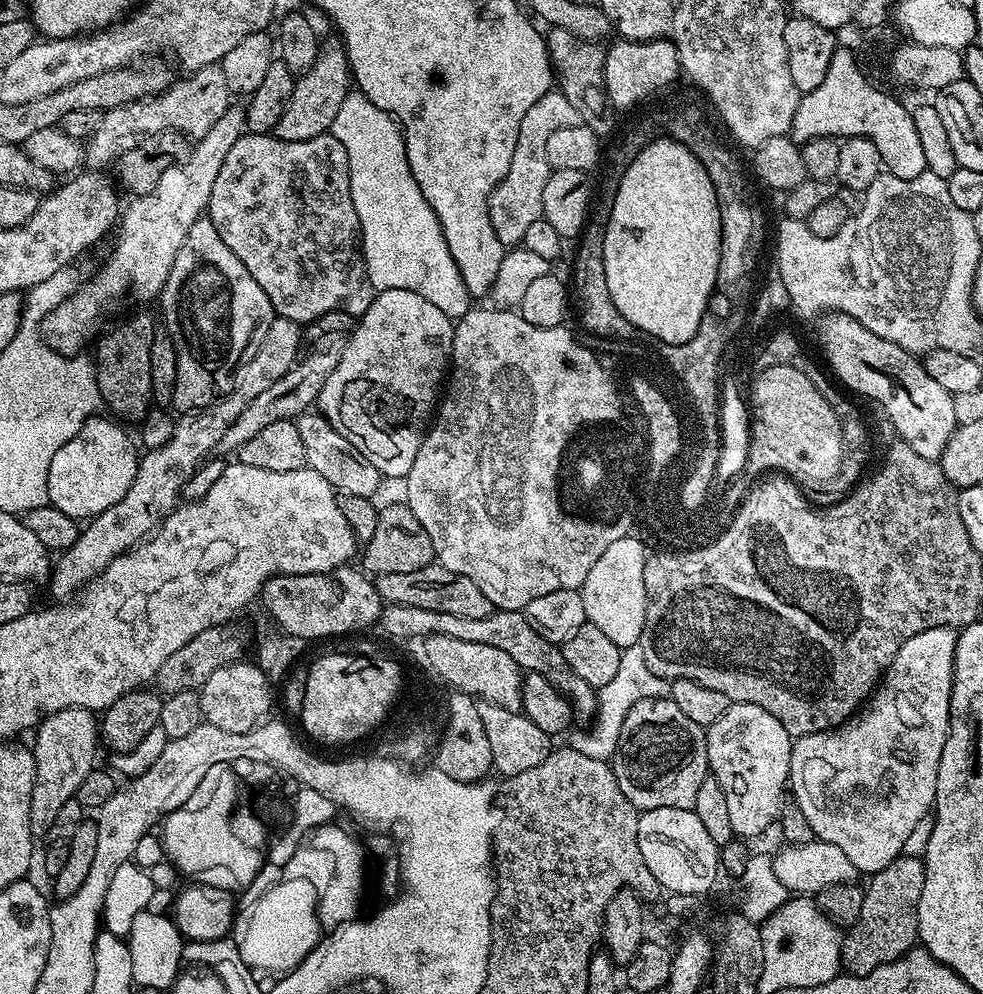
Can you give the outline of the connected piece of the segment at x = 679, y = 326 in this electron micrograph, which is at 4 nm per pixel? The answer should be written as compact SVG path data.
M671 138L650 142L628 164L631 172L625 177L619 200L616 200L605 249L608 284L616 304L628 319L665 340L685 340L696 328L696 321L705 316L701 311L704 296L714 296L717 291L722 226L714 182L710 182L710 174L706 174L699 158L687 146Z

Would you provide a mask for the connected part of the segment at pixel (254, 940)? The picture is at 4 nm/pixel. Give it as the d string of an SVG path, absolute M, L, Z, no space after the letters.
M304 878L277 882L249 909L250 916L238 942L239 961L245 967L275 974L286 974L301 964L322 938L317 914L319 893Z

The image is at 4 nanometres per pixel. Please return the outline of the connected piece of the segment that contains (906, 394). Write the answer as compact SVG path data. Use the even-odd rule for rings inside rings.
M828 312L819 317L818 323L820 348L832 367L831 375L850 391L881 404L903 443L922 454L922 458L939 461L946 442L950 442L958 427L952 395L926 374L923 363L913 353L886 338L878 338L878 334L866 330L862 322L841 312Z

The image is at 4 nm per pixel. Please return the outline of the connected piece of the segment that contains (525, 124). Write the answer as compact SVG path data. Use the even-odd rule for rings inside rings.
M558 90L542 94L530 110L522 117L522 126L518 126L518 142L514 146L514 158L510 158L510 170L506 170L506 178L498 182L496 189L488 199L490 222L494 226L494 234L498 234L498 242L505 246L516 246L526 238L526 229L543 217L542 190L546 190L546 182L553 172L546 162L546 141L557 130L565 126L581 124L578 110Z

